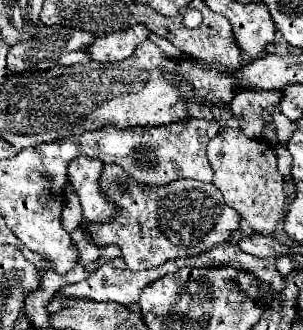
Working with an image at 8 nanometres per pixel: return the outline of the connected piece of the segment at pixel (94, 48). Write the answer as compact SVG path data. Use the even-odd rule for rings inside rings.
M136 24L118 32L110 32L102 38L96 38L88 52L96 62L118 62L128 58L140 42L144 42L152 32L144 24Z

